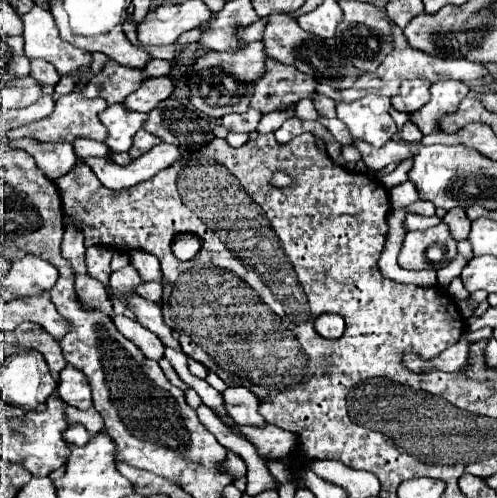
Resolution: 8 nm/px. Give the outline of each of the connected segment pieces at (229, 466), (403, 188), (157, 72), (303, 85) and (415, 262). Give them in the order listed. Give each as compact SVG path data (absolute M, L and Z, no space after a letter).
M234 452L226 454L226 460L222 462L222 466L218 466L218 470L226 470L234 480L246 476L246 464L244 464L244 460L238 454L234 454Z
M404 182L400 186L394 186L390 190L390 202L392 202L392 208L400 208L400 206L408 206L412 202L418 200L418 190L412 182Z
M150 60L144 68L146 76L168 76L172 72L172 64L166 60Z
M266 60L266 74L262 80L256 80L254 82L254 96L252 96L252 106L262 112L262 114L268 114L268 112L276 112L276 110L286 110L286 108L292 108L296 106L302 98L310 98L314 100L316 98L316 78L310 78L310 74L302 74L298 70L294 70L294 66L286 66L278 60Z
M444 222L428 230L408 232L398 256L406 270L440 270L456 256L456 240Z

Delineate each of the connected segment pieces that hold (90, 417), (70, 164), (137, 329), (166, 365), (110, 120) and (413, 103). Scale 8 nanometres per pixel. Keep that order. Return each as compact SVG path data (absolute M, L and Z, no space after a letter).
M66 408L66 422L68 422L68 426L74 426L74 424L84 426L88 430L88 434L98 434L104 430L102 416L94 408L88 408L88 410Z
M22 138L22 140L8 140L10 146L14 148L22 148L28 154L32 154L38 162L38 168L46 174L46 178L56 180L60 176L64 176L68 170L74 168L76 164L76 154L72 144L42 144L38 140L30 140L30 138Z
M114 316L112 320L114 320L116 328L142 350L142 354L146 358L160 360L164 356L164 344L158 340L158 336L152 334L150 330L146 330L144 326L140 326L136 320L130 320L126 316Z
M162 358L162 360L160 360L160 362L158 362L158 364L160 364L160 368L162 368L162 372L164 372L164 374L166 374L166 378L168 378L168 380L170 380L170 382L172 382L172 384L174 384L174 386L178 386L178 388L182 388L182 390L184 390L184 392L186 392L186 390L188 390L188 386L186 386L186 384L184 384L184 382L182 382L182 380L180 380L180 378L178 378L178 374L176 374L176 372L174 372L174 368L172 368L172 366L170 366L170 362L168 362L168 360L166 360L166 358Z
M112 104L100 114L100 122L108 128L106 144L112 152L128 152L134 134L142 128L148 114L126 110L122 104Z
M406 80L402 82L400 94L392 98L392 106L398 112L414 114L430 100L430 82L426 80Z

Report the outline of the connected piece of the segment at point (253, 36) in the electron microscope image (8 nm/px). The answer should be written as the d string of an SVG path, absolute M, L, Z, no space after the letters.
M260 18L256 24L248 26L246 30L240 28L238 34L240 34L240 38L246 40L246 42L260 42L260 40L262 40L262 30L264 30L264 28L266 28L266 22L264 22L264 18Z

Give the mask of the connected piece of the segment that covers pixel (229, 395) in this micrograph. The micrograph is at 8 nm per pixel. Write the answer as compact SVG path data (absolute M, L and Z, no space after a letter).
M232 386L222 392L224 408L234 418L236 424L248 424L248 426L262 426L264 418L258 414L258 398L250 390L244 390L242 386Z

